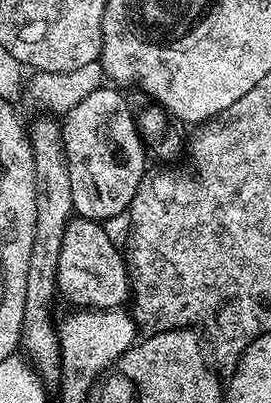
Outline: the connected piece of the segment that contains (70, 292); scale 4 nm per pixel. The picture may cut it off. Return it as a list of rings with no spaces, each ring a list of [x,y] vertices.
[[[72,216],[64,229],[64,238],[61,240],[61,253],[58,272],[58,292],[71,297],[72,306],[86,307],[89,309],[117,309],[128,304],[132,296],[131,275],[127,262],[119,254],[117,246],[111,242],[111,237],[106,233],[104,226],[98,221],[90,221],[87,217]]]

